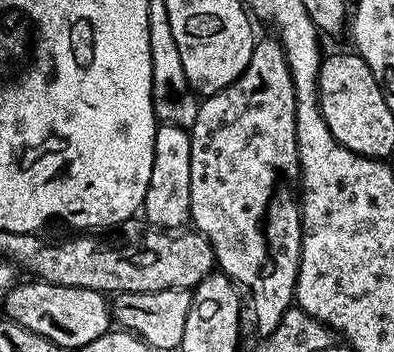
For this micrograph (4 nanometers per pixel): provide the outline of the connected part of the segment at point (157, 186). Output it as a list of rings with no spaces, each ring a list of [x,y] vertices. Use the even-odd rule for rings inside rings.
[[[158,125],[155,136],[155,152],[151,164],[151,184],[147,184],[147,196],[143,215],[150,227],[170,232],[180,231],[190,225],[191,219],[191,140],[185,126]]]

